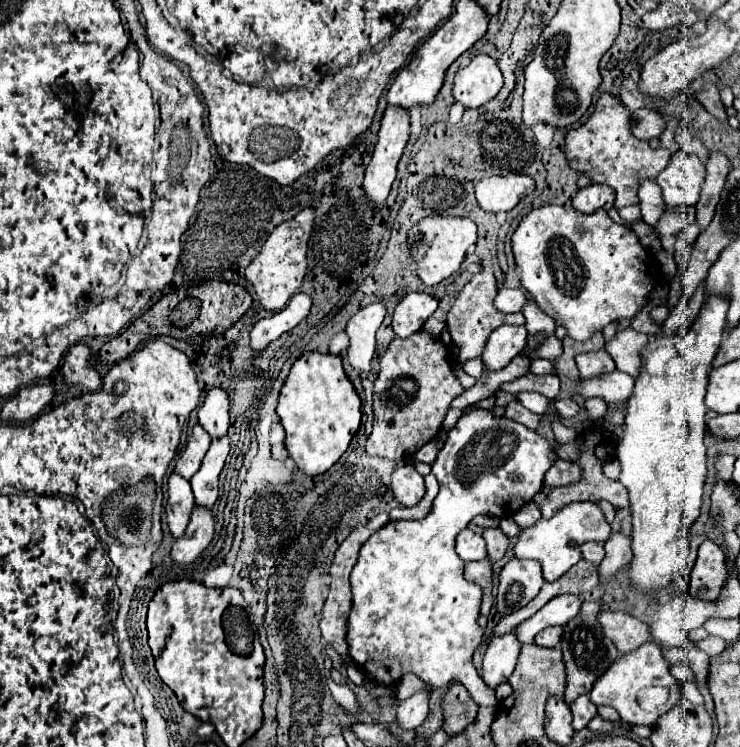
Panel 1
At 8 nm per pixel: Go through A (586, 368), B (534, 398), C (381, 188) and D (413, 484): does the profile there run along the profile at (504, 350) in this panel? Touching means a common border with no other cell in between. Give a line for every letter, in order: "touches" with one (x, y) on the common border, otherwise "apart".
A: apart
B: apart
C: apart
D: apart

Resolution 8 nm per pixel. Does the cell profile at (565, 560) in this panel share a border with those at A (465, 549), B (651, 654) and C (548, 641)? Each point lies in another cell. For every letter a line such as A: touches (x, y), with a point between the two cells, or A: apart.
A: apart
B: apart
C: apart

